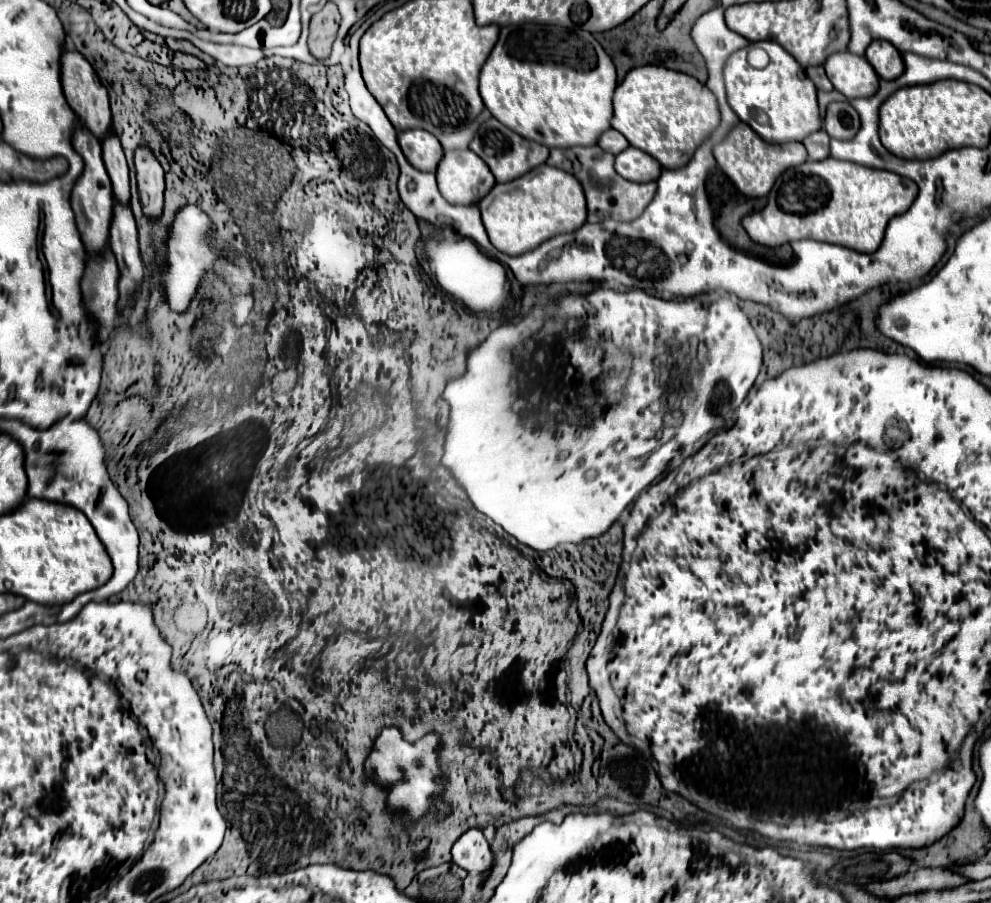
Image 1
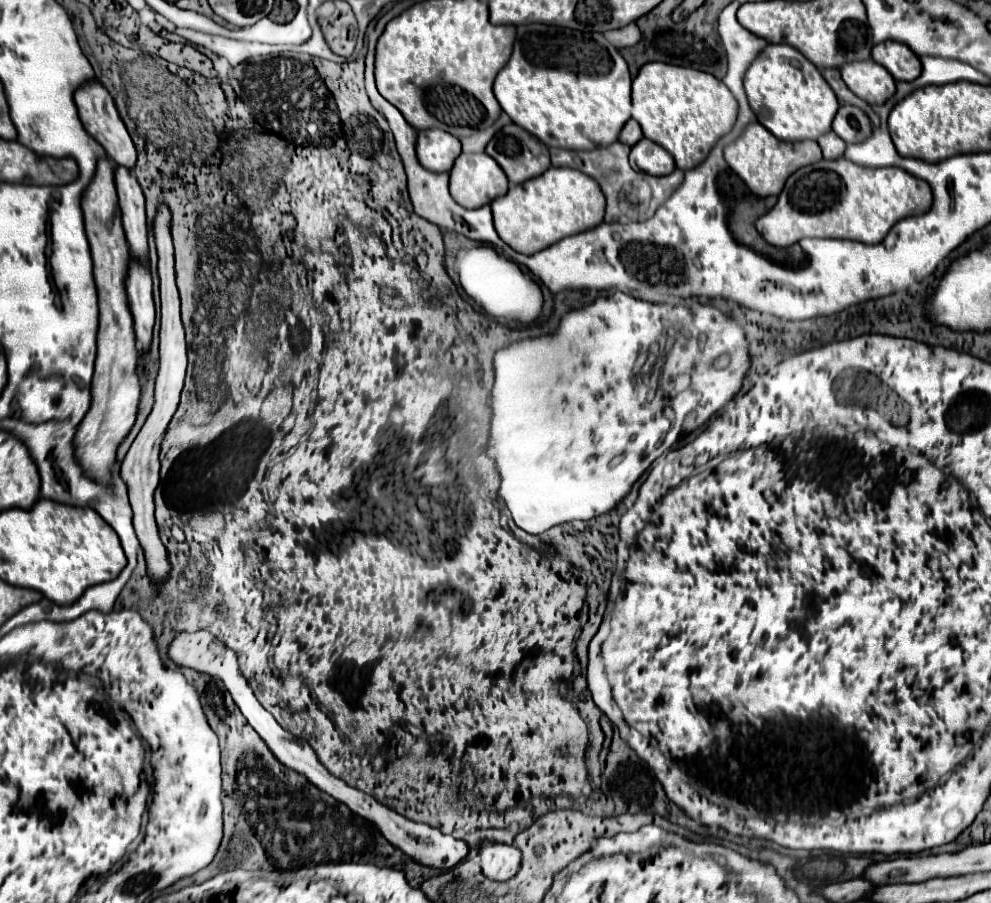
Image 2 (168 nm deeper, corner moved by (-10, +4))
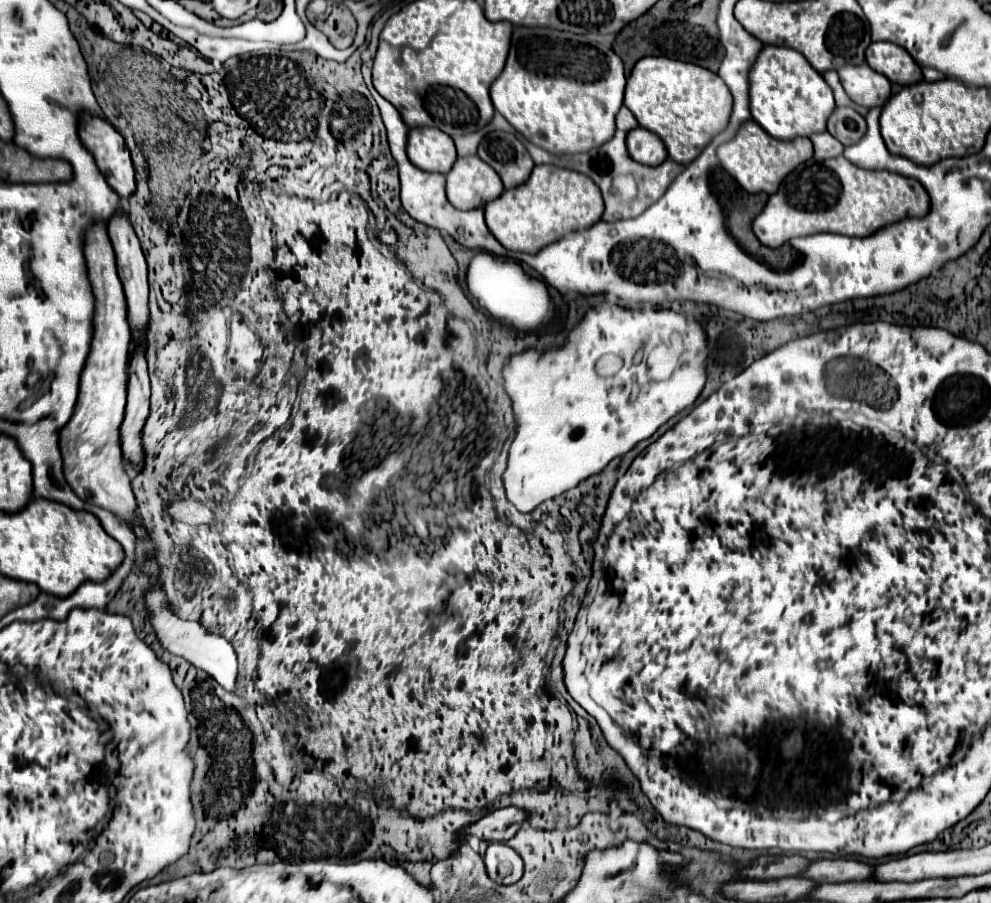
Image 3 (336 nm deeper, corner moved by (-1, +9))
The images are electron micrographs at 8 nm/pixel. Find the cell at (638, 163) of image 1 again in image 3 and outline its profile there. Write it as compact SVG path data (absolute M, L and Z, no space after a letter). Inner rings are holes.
M635 127L627 133L627 151L631 159L641 165L659 165L667 159L661 139L643 127Z

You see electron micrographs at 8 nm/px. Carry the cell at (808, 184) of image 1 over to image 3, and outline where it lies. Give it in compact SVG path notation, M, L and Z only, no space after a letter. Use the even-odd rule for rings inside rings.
M839 155L825 161L809 159L791 171L783 179L779 191L769 197L765 209L755 217L753 233L763 245L775 249L793 237L821 231L867 237L889 223L907 217L923 217L927 211L929 195L919 181L887 171L869 173ZM877 179L881 179L881 183L875 183Z

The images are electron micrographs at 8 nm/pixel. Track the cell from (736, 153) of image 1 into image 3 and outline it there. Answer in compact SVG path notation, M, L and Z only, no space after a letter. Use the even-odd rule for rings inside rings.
M753 119L745 121L737 135L717 147L717 157L723 165L723 169L737 179L737 183L749 191L749 193L775 193L781 179L793 171L799 163L813 157L813 145L807 137L797 137L793 141L779 141L771 137L767 131L763 131Z

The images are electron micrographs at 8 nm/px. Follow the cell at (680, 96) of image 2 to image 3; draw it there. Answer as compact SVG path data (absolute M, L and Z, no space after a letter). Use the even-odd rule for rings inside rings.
M669 57L639 59L625 87L625 107L643 129L659 135L669 157L683 165L691 163L705 145L727 127L731 105L731 93L717 73Z

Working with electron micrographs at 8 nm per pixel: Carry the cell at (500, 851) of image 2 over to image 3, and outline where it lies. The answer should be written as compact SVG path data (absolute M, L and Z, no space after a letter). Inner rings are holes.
M491 843L487 847L487 853L483 857L487 875L501 885L511 885L517 879L521 879L523 863L521 857L505 843Z

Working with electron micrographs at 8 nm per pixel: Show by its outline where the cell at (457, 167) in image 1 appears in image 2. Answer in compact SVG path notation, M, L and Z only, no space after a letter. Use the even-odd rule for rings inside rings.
M486 152L460 154L450 172L450 194L462 208L490 204L496 196L508 192L508 178Z

